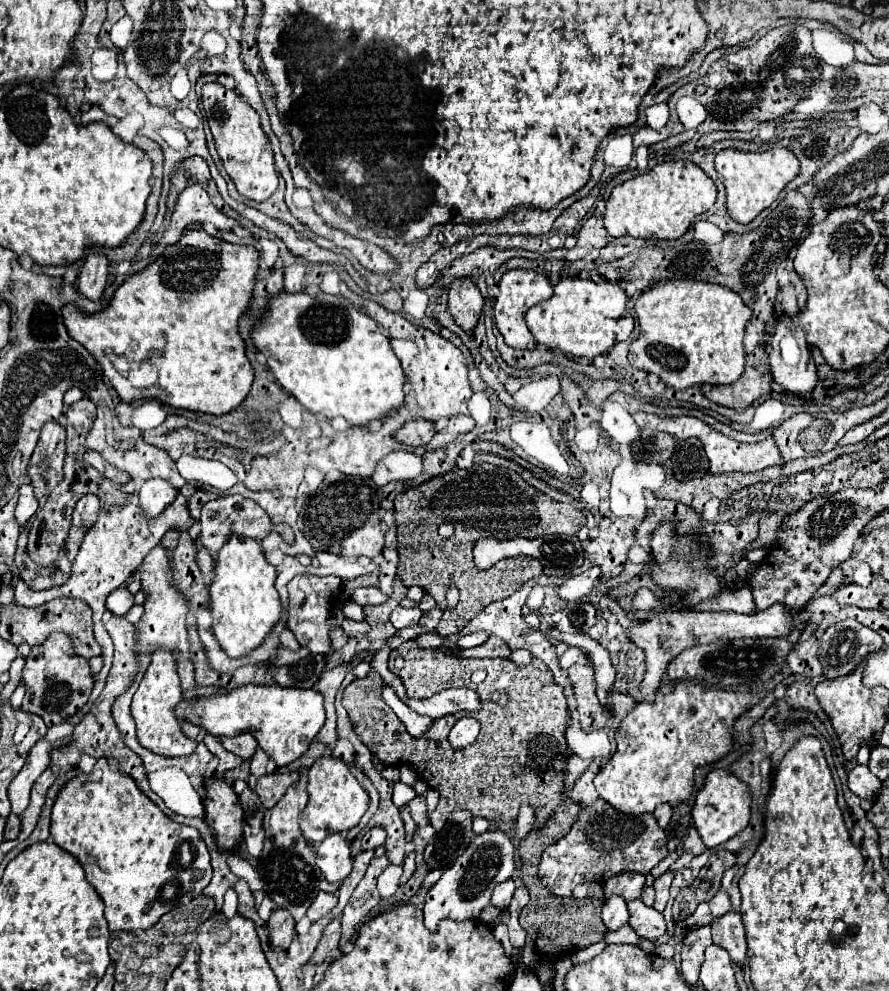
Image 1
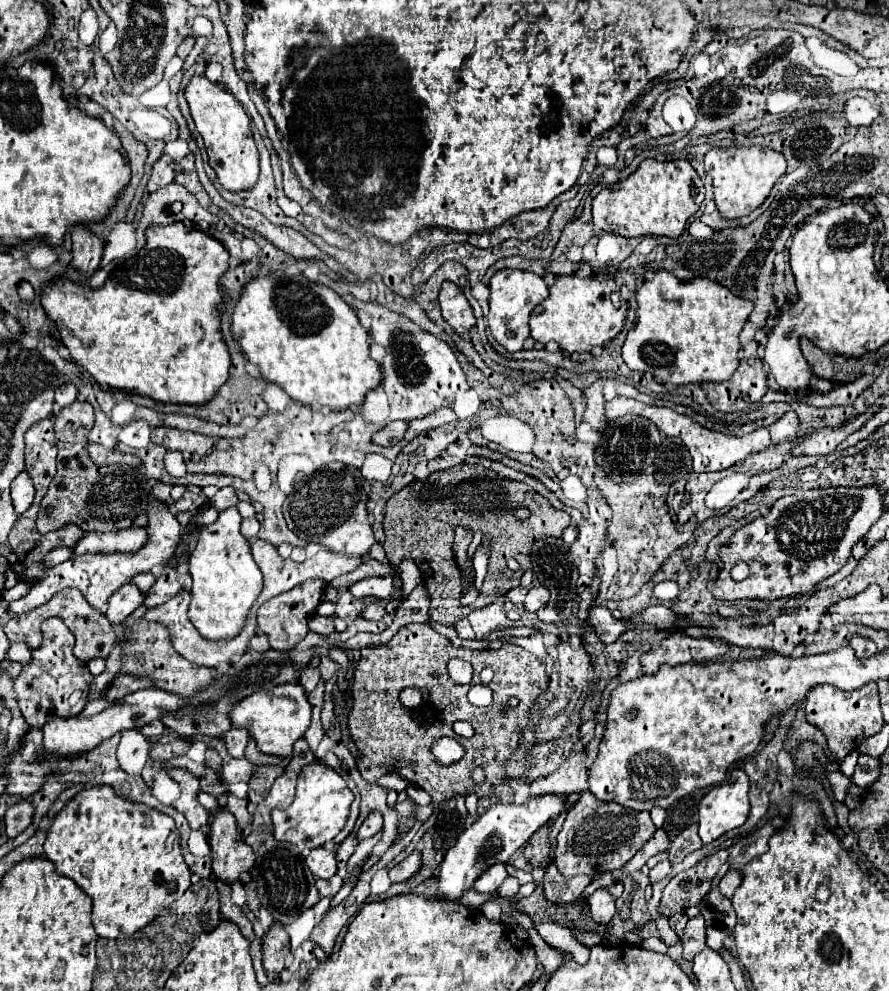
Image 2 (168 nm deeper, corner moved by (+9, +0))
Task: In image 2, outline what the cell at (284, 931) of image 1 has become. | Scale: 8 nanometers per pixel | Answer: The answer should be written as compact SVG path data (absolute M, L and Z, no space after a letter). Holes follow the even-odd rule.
M276 921L274 927L266 933L266 937L262 941L264 971L270 975L282 973L288 953L290 953L290 939L288 939L286 927L280 921Z

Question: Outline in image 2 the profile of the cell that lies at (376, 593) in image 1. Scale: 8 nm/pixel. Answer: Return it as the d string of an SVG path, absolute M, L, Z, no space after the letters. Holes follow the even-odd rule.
M384 575L384 577L366 577L358 583L354 583L350 587L352 595L354 597L368 597L368 595L374 595L378 599L386 599L392 595L394 591L394 579L392 575Z

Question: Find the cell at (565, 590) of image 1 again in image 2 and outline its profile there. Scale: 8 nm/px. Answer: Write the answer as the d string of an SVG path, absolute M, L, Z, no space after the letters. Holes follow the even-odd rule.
M532 587L524 599L524 609L530 613L536 613L540 607L544 607L550 599L550 593L546 587Z

